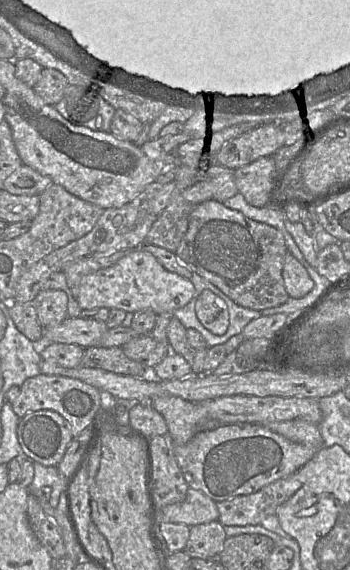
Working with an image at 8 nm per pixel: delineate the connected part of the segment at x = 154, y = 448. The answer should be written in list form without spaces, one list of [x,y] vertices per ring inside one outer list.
[[[166,436],[150,440],[152,457],[151,493],[157,509],[182,502],[189,486],[174,455],[174,444]]]

